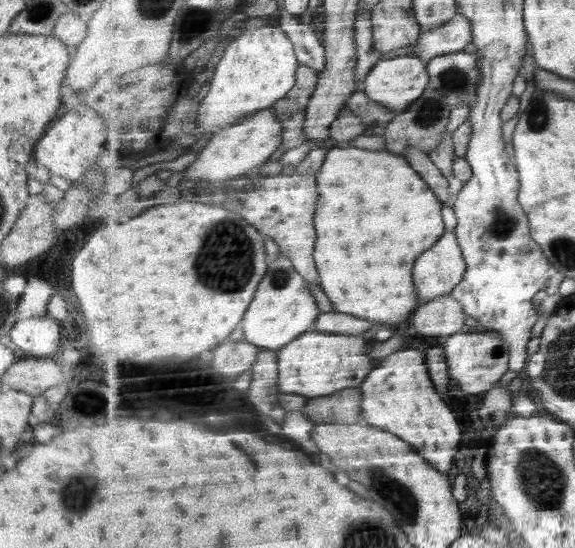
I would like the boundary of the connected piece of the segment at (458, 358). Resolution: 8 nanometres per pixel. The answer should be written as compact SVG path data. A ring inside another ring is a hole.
M489 331L486 333L457 333L445 339L446 355L449 357L448 364L452 368L452 378L457 379L462 389L479 395L495 389L499 381L512 370L511 353L512 346L502 334Z

